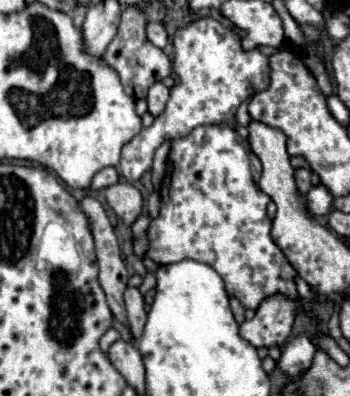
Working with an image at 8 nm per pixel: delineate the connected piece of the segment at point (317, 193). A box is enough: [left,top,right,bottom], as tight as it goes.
[307,184,333,216]

